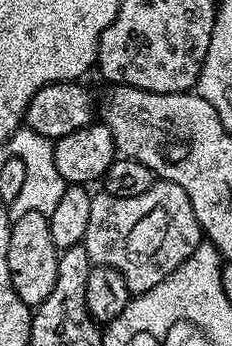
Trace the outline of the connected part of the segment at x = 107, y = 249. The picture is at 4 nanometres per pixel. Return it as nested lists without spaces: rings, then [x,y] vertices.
[[[158,180],[147,185],[140,196],[131,198],[116,198],[109,192],[101,193],[95,193],[92,197],[92,212],[88,212],[88,232],[84,245],[94,266],[111,266],[120,272],[131,295],[143,294],[160,284],[160,280],[176,272],[176,268],[180,268],[180,264],[184,264],[184,260],[188,260],[188,256],[203,245],[204,235],[196,220],[196,212],[192,212],[188,192],[184,192],[180,184]]]

